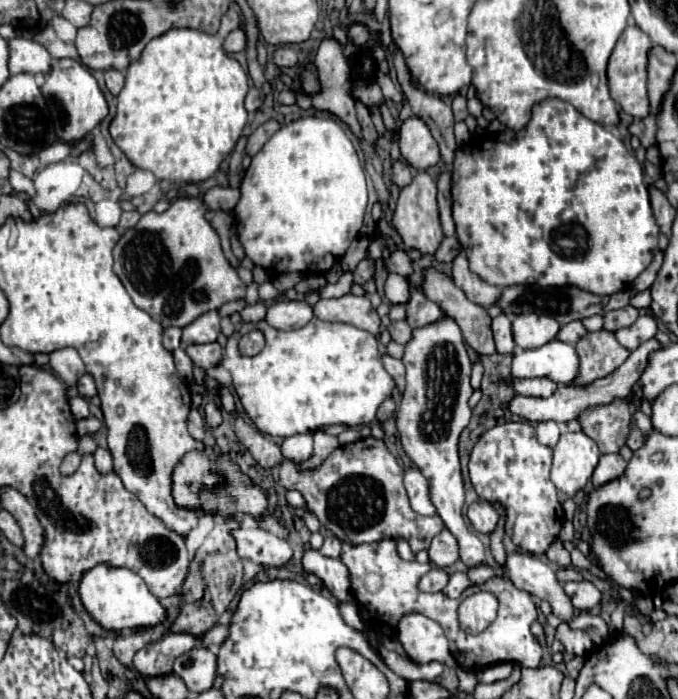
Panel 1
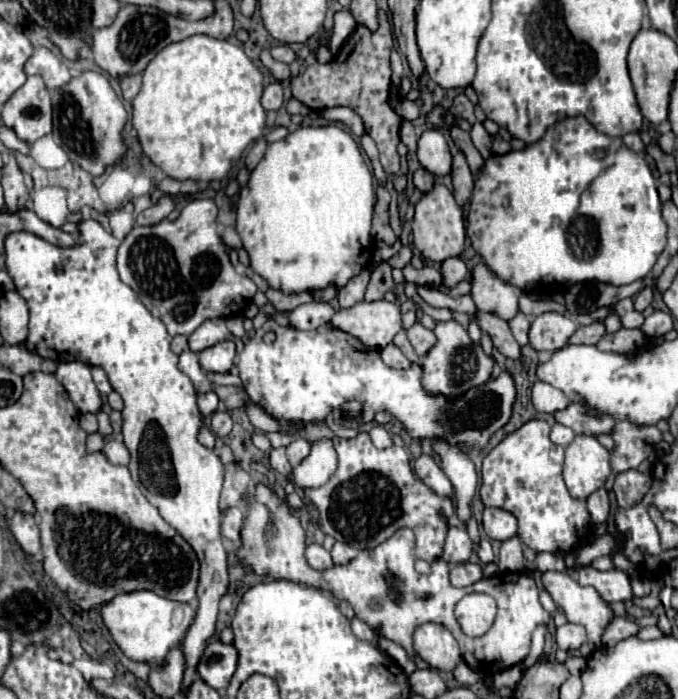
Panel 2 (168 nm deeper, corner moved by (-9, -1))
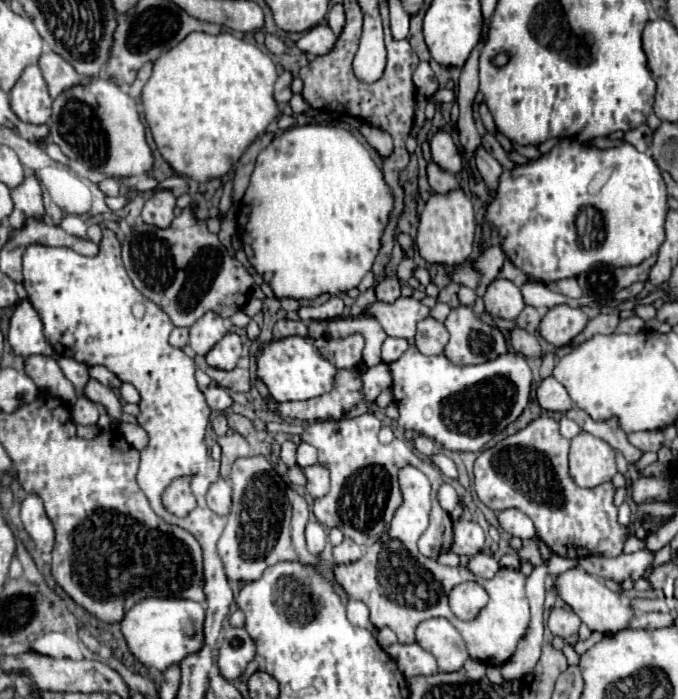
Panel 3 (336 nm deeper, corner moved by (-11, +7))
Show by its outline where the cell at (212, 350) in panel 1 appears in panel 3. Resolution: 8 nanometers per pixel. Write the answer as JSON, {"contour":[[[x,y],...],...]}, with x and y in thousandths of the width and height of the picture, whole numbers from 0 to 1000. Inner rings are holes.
{"contour":[[[336,475],[307,506],[304,518],[322,529],[342,529],[357,506],[357,489],[348,475]]]}

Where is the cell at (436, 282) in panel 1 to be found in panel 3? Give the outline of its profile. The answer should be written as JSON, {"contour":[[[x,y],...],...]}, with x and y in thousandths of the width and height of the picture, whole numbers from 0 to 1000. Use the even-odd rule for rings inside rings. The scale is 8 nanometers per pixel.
{"contour":[[[758,469],[752,475],[752,489],[755,489],[758,501],[767,504],[767,506],[773,506],[776,512],[799,512],[802,509],[802,504],[799,504],[791,481],[782,478],[782,475],[773,475],[770,469]]]}

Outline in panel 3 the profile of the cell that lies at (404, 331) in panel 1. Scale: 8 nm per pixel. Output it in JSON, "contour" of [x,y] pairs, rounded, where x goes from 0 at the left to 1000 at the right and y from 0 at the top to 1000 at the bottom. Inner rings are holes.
{"contour":[[[628,455],[617,464],[617,478],[614,478],[614,498],[628,506],[652,506],[661,492],[661,472],[655,469],[652,461],[640,455]]]}

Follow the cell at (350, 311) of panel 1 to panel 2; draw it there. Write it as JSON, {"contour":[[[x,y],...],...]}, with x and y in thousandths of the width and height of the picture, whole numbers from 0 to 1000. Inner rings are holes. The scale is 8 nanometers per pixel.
{"contour":[[[534,429],[519,441],[504,441],[490,452],[487,464],[499,472],[525,481],[543,498],[560,501],[578,489],[584,475],[593,472],[587,435],[569,429]]]}

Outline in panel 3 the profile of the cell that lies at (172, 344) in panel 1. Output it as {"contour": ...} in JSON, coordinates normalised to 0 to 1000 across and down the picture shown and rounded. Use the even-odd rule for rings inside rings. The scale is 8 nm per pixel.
{"contour":[[[257,469],[251,478],[251,492],[260,498],[271,498],[277,492],[277,469]]]}

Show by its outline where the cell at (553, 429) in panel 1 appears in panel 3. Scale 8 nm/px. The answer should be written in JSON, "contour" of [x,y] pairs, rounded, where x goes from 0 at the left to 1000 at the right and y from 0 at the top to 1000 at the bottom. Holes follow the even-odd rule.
{"contour":[[[829,595],[829,598],[826,598],[826,621],[841,629],[841,627],[847,627],[850,621],[855,621],[855,609],[853,609],[847,601]]]}

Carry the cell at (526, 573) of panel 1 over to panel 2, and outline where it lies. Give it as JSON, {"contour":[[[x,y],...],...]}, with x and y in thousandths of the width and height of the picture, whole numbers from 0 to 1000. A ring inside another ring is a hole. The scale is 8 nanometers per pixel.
{"contour":[[[802,818],[799,821],[799,835],[802,841],[808,844],[808,850],[814,853],[814,858],[820,861],[820,870],[832,876],[832,881],[838,884],[838,890],[847,890],[847,893],[858,893],[864,901],[867,901],[867,924],[873,930],[885,927],[888,924],[888,904],[894,898],[894,893],[906,884],[906,876],[903,870],[882,853],[882,847],[876,841],[861,841],[855,838],[844,824],[838,821],[829,821],[829,818]]]}

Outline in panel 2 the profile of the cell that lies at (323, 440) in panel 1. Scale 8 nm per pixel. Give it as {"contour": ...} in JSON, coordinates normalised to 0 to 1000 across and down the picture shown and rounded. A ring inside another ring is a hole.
{"contour":[[[487,627],[460,632],[457,649],[434,670],[434,692],[442,698],[475,695],[499,670],[499,652]]]}

